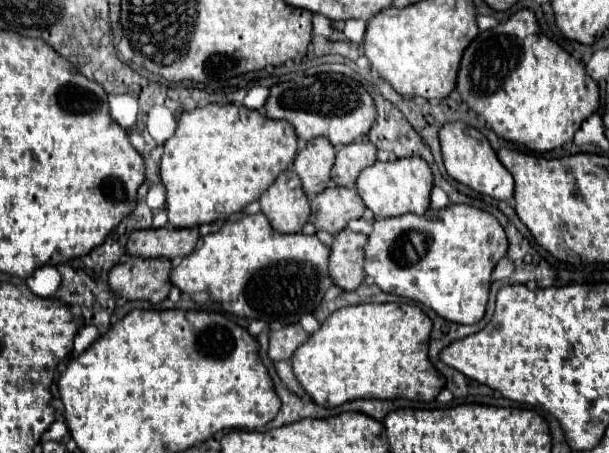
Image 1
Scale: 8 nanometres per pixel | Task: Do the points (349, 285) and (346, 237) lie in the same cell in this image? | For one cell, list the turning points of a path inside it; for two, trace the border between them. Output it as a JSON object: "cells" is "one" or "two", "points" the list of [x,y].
{"cells":"one","points":[[339,255]]}

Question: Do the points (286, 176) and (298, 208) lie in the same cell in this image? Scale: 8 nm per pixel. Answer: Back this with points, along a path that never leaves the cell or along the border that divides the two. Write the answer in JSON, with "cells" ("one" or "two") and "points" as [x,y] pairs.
{"cells":"one","points":[[282,186],[293,209]]}

